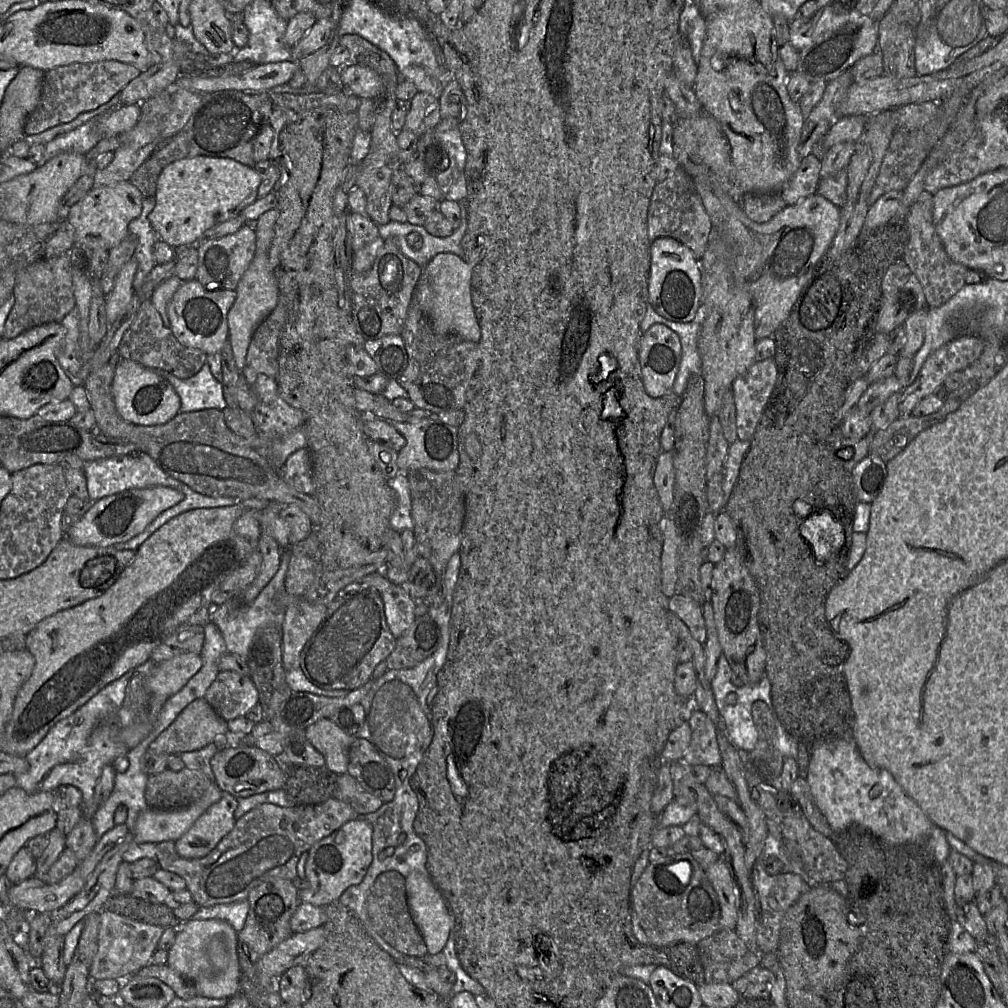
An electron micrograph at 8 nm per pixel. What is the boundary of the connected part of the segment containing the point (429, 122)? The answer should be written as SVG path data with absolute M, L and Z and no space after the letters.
M418 91L410 100L410 109L403 128L420 136L435 128L441 121L439 100L429 93Z

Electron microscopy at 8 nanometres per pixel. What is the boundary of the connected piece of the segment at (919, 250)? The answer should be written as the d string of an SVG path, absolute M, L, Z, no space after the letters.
M924 190L910 208L904 219L909 229L909 242L903 261L919 280L928 307L939 307L946 303L966 284L968 268L951 260L933 223L933 195Z

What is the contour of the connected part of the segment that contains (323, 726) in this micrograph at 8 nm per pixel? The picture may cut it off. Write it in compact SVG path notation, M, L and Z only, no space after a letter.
M322 718L305 729L307 739L324 756L325 766L336 774L348 771L349 750L355 736L347 734L330 718Z

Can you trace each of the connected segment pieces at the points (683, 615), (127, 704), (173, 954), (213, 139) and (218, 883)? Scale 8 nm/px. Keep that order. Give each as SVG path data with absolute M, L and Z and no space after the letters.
M678 591L670 598L669 609L685 623L698 642L706 643L707 629L701 604Z
M149 660L129 670L107 684L72 714L57 722L25 756L29 769L17 775L16 786L34 794L54 791L60 785L70 784L80 789L83 803L88 803L93 797L103 767L122 760L130 750L119 740L119 732L138 721L138 713L147 707L143 679L155 664L158 663Z
M218 918L192 920L181 927L178 925L166 964L194 985L197 996L229 999L239 993L237 944L238 932L227 921Z
M223 90L203 94L202 106L196 111L171 141L153 152L130 177L130 182L144 198L154 197L162 170L169 164L196 156L234 159L249 167L255 165L253 140L260 127L269 123L273 104L269 92L245 94L243 91Z
M333 797L319 804L293 807L264 803L237 819L233 829L206 856L194 859L184 858L176 851L176 841L166 840L156 843L156 859L162 869L174 872L185 880L186 889L192 894L193 901L199 907L233 903L248 899L252 888L270 878L294 880L297 877L297 863L303 852L308 851L316 842L330 835L346 822L355 820L359 816L349 804Z

